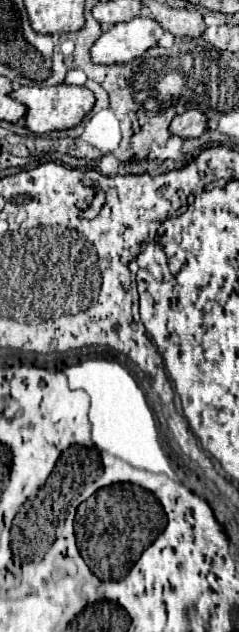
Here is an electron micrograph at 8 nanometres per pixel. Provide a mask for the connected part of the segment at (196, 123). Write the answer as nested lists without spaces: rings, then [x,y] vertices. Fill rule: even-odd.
[[[189,109],[181,115],[177,115],[169,125],[169,131],[183,139],[199,137],[205,129],[207,129],[207,115],[199,109]]]

